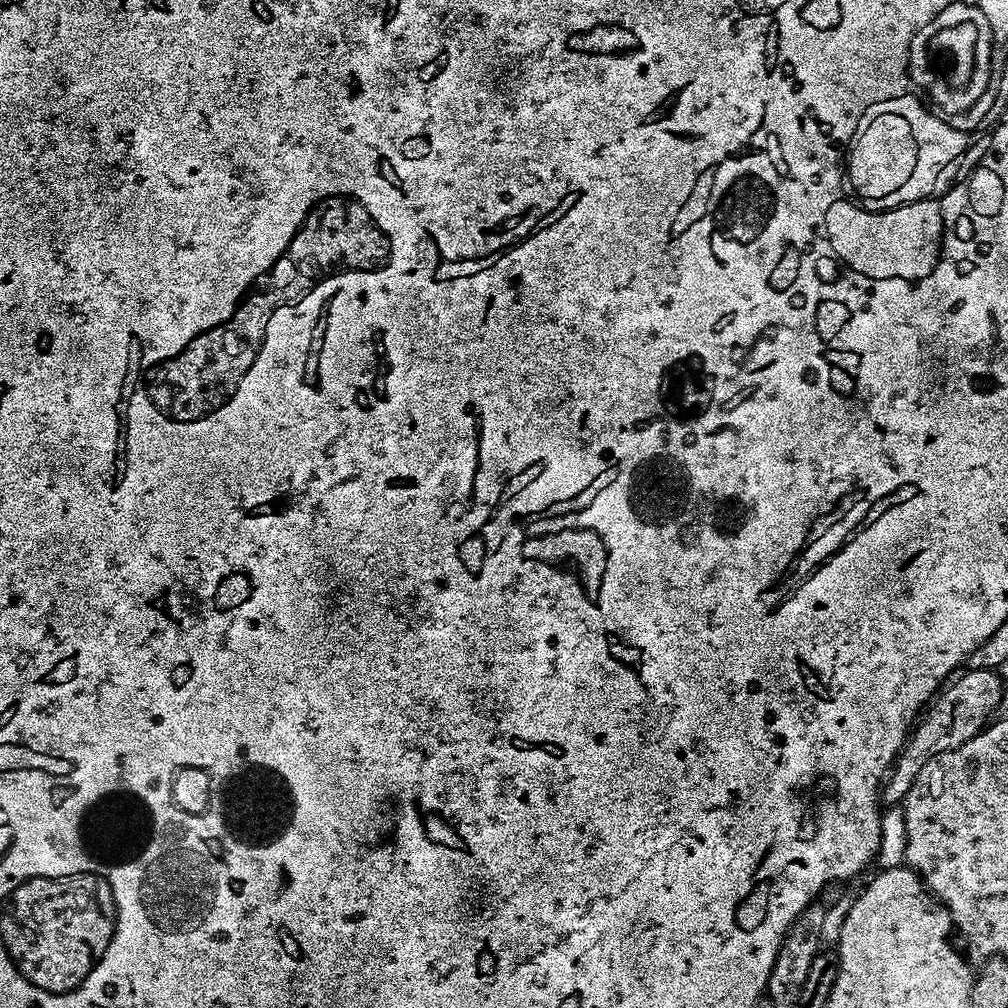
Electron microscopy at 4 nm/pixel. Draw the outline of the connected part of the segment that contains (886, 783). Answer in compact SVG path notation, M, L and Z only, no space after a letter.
M972 666L969 669L969 672L961 671L947 685L949 688L945 687L927 705L926 711L919 717L915 727L911 729L906 743L901 747L883 781L882 800L885 805L896 806L903 801L910 786L916 781L917 767L924 761L930 760L934 756L941 756L943 752L954 751L970 738L977 736L981 728L989 723L990 717L993 715L991 712L1000 702L1000 695L1006 692L1005 685L1001 684L999 675L991 668Z

